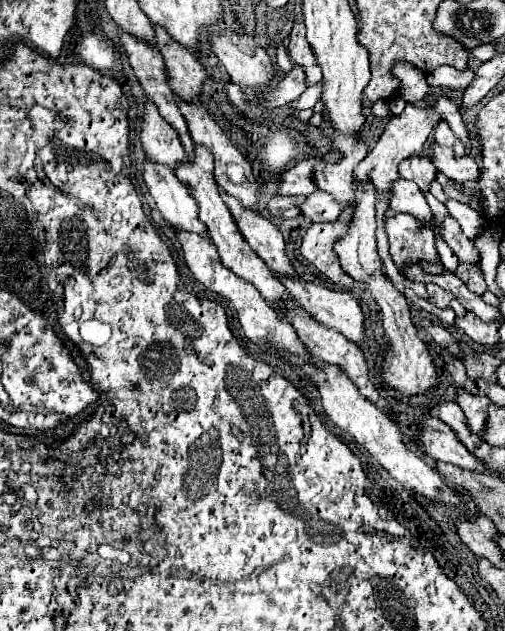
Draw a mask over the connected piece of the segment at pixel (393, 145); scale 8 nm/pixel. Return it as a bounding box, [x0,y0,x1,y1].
[355,92,469,196]

